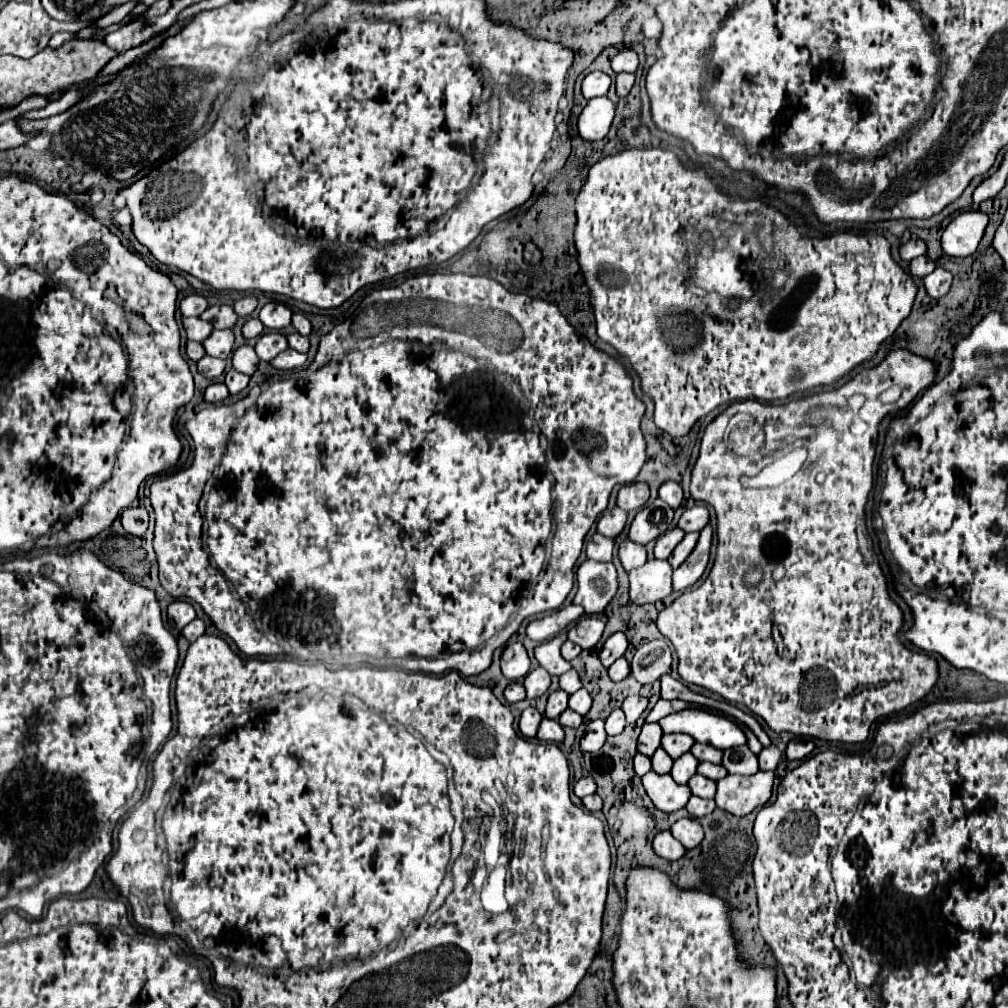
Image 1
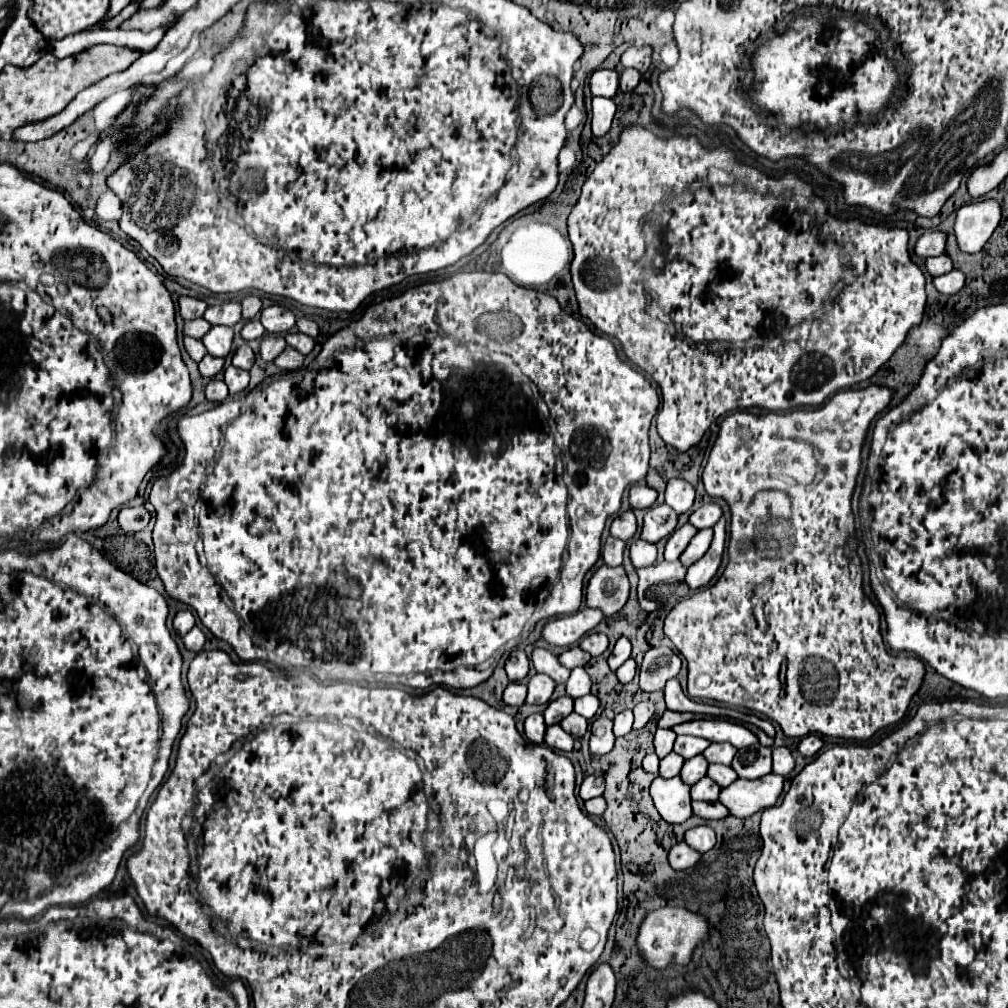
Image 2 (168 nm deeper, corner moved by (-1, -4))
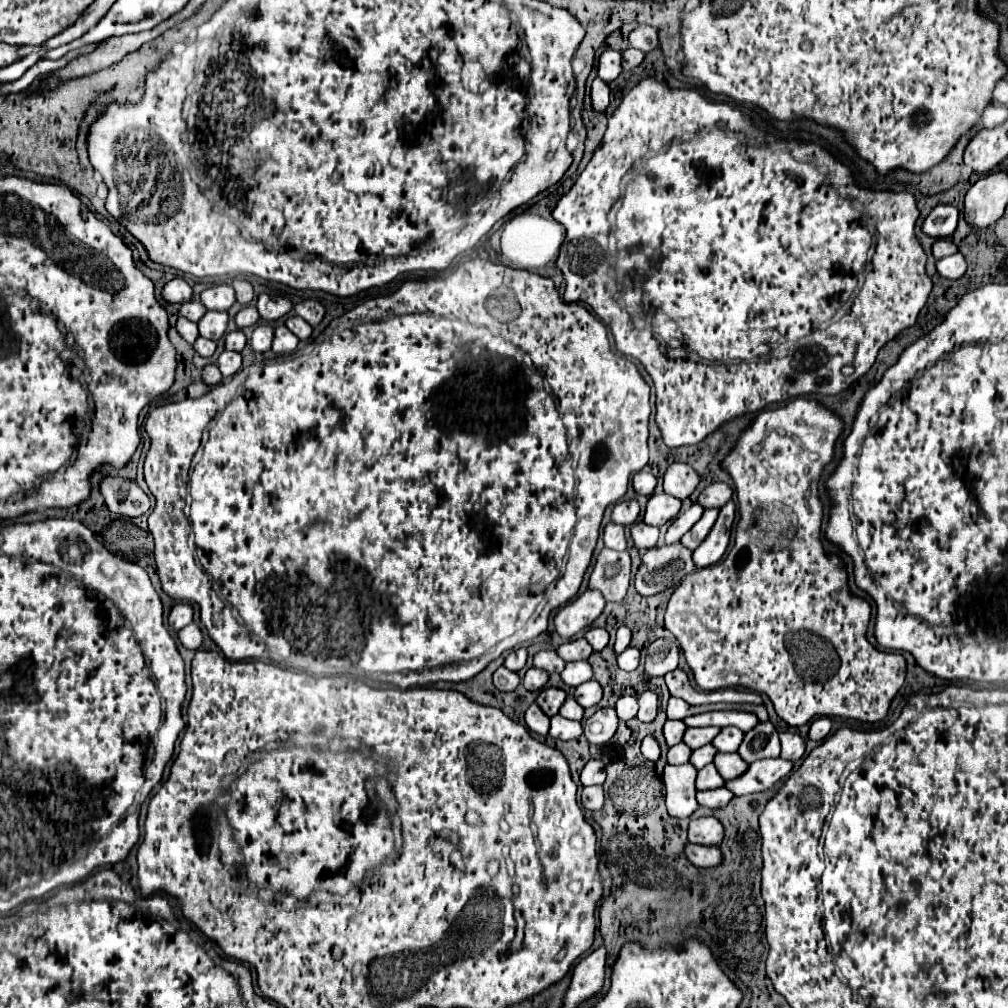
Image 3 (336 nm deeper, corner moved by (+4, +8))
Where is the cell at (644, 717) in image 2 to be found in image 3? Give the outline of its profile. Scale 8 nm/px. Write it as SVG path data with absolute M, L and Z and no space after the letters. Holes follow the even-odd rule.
M647 690L647 692L643 692L639 696L639 714L637 714L637 718L641 722L651 722L657 716L657 708L659 708L657 694L651 692L651 690Z

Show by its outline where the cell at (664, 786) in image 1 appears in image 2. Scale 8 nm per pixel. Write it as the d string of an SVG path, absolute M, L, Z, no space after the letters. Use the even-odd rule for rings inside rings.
M654 778L650 784L650 796L654 800L656 810L660 816L670 824L680 824L692 816L690 806L690 786L676 778Z

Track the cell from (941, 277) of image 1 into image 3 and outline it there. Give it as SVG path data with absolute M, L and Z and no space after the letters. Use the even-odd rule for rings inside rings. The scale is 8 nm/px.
M961 252L937 260L937 272L939 272L943 278L957 280L957 278L961 278L961 276L965 274L965 270L967 270L967 262L965 262L965 258L963 258Z

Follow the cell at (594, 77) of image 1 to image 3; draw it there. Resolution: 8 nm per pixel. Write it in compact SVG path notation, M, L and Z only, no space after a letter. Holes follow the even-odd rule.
M607 48L599 58L599 68L597 68L599 78L605 82L613 82L619 76L619 72L623 70L623 68L619 68L619 64L621 64L619 60L621 60L621 54Z

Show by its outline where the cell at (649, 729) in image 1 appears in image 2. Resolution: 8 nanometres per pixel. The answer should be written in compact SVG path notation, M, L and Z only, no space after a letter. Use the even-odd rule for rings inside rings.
M664 728L656 730L656 734L654 734L654 752L656 752L658 758L664 758L666 754L672 752L674 738L676 738L676 734L672 730L664 730Z

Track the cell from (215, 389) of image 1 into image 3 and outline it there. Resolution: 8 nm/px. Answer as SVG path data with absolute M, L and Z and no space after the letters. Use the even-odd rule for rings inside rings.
M207 364L203 368L203 382L207 386L217 386L221 382L221 372L219 372L219 368L215 364Z

